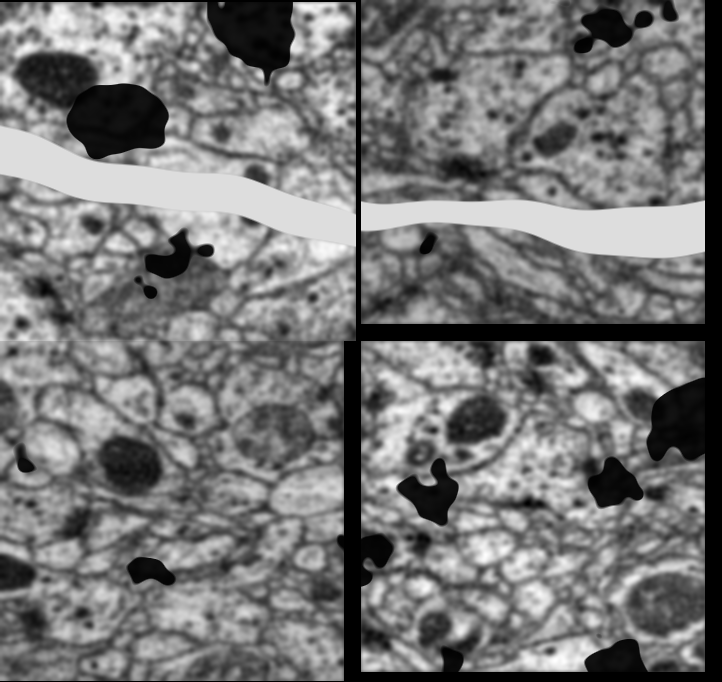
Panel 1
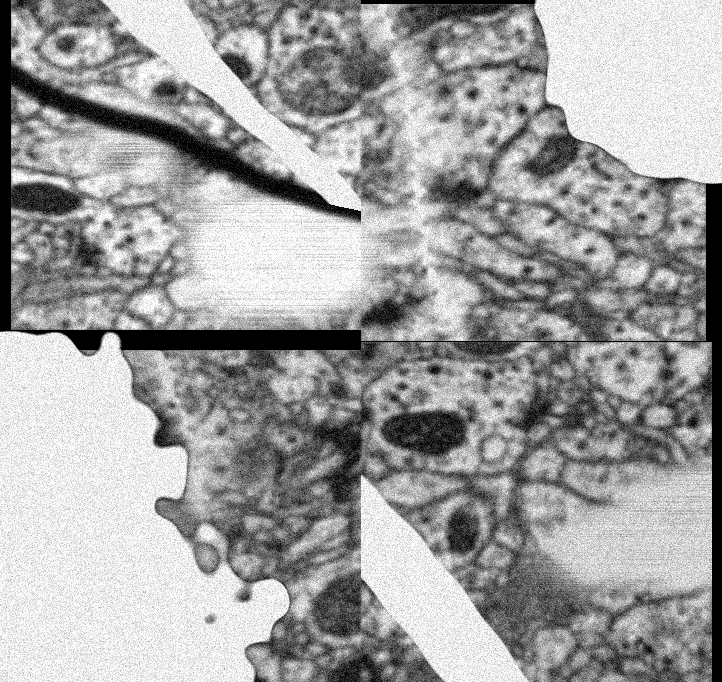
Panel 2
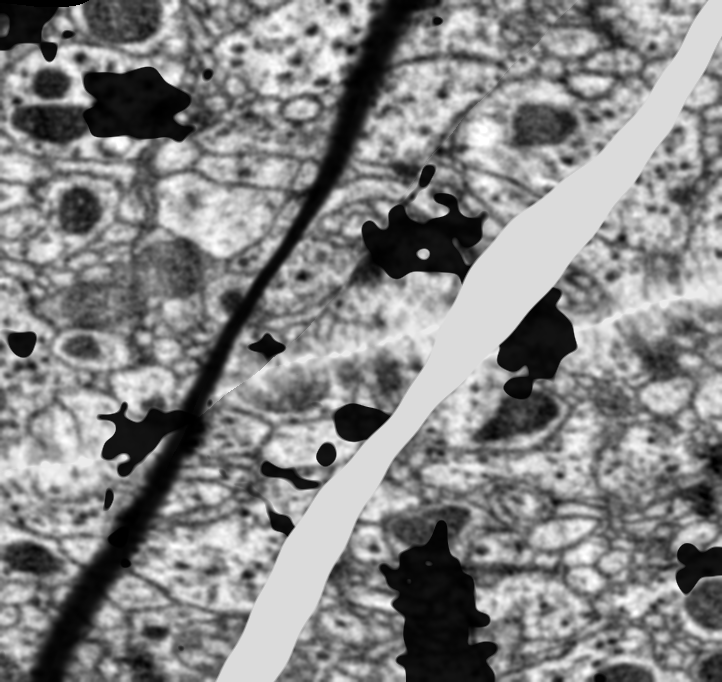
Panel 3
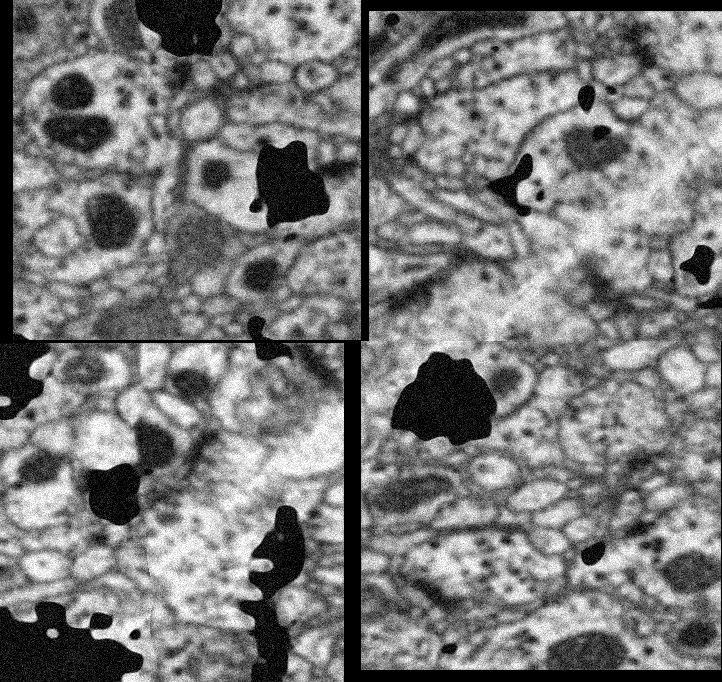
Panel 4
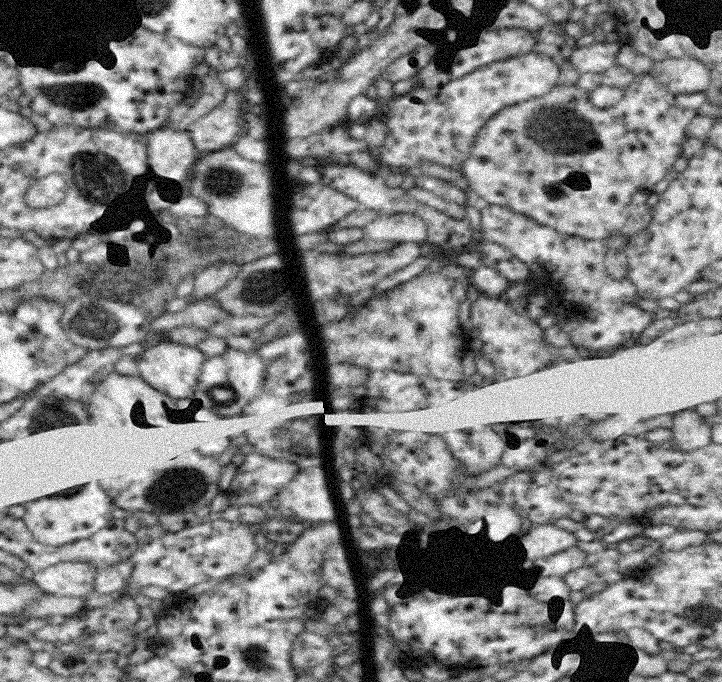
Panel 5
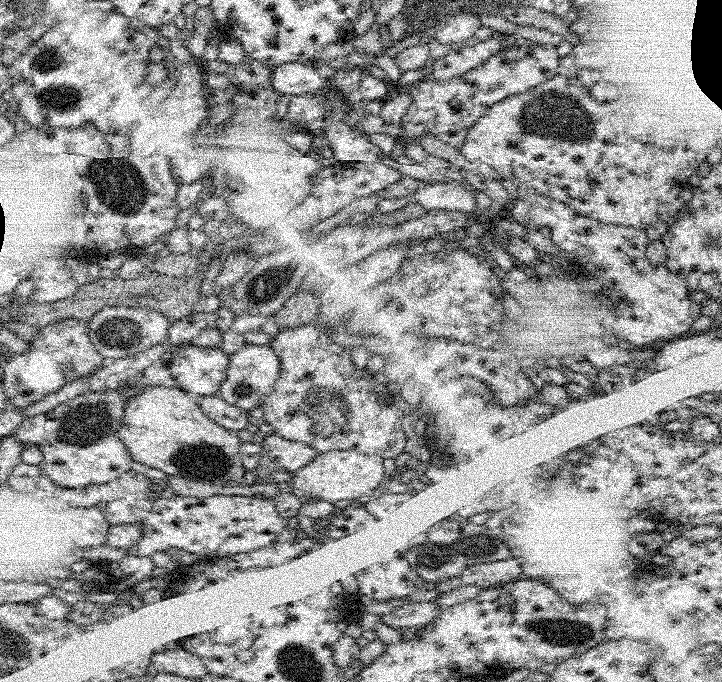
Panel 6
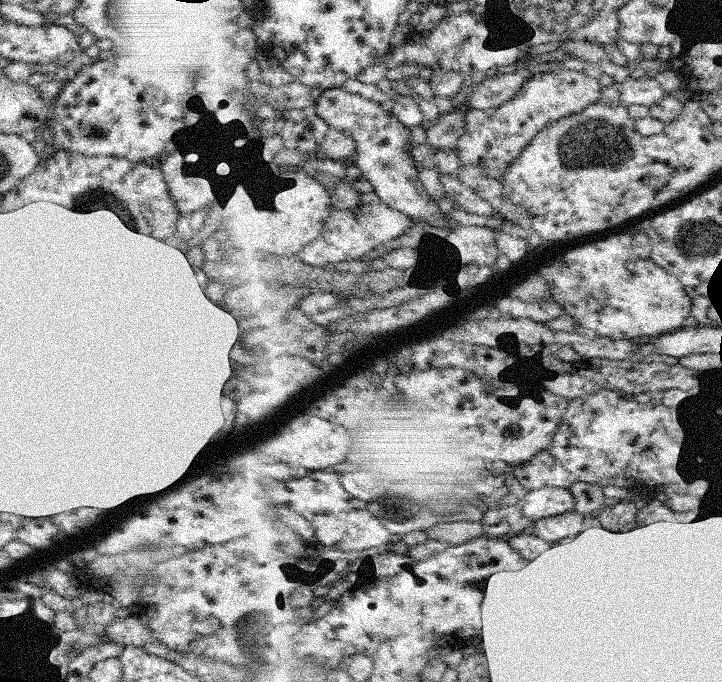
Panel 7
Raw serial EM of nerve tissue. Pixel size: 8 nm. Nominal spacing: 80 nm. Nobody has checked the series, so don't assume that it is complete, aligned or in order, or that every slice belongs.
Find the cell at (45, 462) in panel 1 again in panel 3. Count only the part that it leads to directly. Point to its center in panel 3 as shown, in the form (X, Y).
(58, 431)

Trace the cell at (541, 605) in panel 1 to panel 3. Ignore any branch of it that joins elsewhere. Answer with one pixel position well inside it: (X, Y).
(587, 580)

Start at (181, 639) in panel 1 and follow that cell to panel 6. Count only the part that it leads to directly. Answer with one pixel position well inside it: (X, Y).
(180, 661)

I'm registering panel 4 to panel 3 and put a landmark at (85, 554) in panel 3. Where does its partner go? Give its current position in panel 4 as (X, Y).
(46, 568)

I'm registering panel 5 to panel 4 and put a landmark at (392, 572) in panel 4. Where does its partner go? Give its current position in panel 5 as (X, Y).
(383, 624)

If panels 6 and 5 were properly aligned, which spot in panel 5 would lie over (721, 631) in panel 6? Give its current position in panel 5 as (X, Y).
(714, 631)

